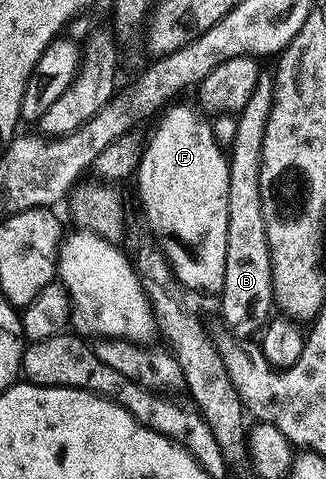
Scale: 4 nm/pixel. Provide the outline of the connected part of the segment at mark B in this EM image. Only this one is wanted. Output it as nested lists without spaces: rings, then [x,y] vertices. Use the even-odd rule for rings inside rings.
[[[259,77],[248,104],[237,115],[236,136],[228,154],[230,183],[228,184],[228,252],[224,260],[224,288],[220,295],[222,318],[235,334],[250,336],[254,326],[267,321],[274,301],[271,286],[270,249],[264,232],[264,214],[260,208],[258,184],[259,160],[266,120],[274,98],[274,80]]]

